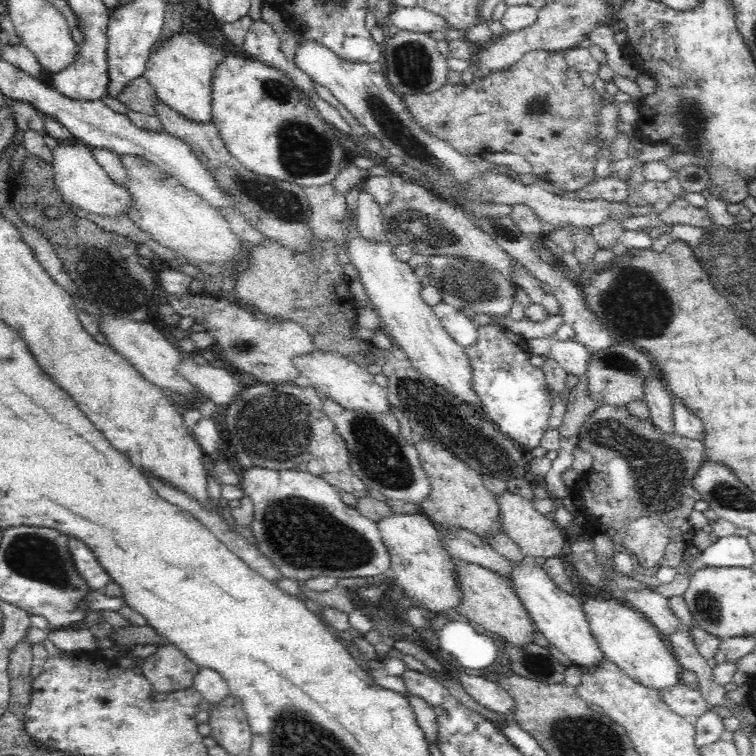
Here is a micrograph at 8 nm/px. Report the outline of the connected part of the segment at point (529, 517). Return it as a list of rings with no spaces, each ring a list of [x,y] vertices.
[[[502,491],[498,496],[495,495],[495,499],[498,505],[498,519],[500,519],[499,528],[520,547],[520,551],[528,558],[561,556],[566,544],[566,536],[562,534],[561,528],[556,525],[551,516],[540,514],[530,501],[510,491]]]

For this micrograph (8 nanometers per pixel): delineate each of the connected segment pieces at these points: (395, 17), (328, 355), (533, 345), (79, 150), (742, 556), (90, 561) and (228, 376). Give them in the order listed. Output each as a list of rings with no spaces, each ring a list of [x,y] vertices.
[[[420,6],[414,8],[393,7],[387,18],[387,25],[395,25],[401,30],[416,33],[432,33],[446,31],[446,21],[440,16],[435,16]]]
[[[316,348],[294,358],[291,363],[299,370],[301,379],[318,390],[323,397],[336,401],[346,410],[368,410],[378,414],[391,414],[386,389],[374,381],[374,376],[364,366],[354,362],[346,354],[330,349]]]
[[[552,336],[531,338],[527,340],[529,351],[548,356],[562,366],[569,375],[576,375],[577,379],[585,374],[590,349],[576,338],[560,341]]]
[[[80,142],[76,145],[56,145],[51,150],[51,172],[54,177],[54,186],[58,189],[64,205],[75,204],[78,208],[99,214],[122,218],[127,216],[127,206],[131,203],[127,186],[116,185],[108,176],[106,170],[94,158],[92,148]]]
[[[738,535],[720,537],[700,552],[698,562],[702,567],[710,568],[749,568],[755,562],[754,550],[746,537]]]
[[[70,538],[66,544],[70,551],[71,562],[76,573],[88,585],[88,589],[97,592],[103,590],[111,579],[104,573],[102,565],[95,560],[94,553],[87,548],[84,541],[78,542],[78,538]]]
[[[184,351],[181,352],[178,366],[175,367],[177,376],[190,381],[190,384],[198,388],[202,394],[207,395],[207,398],[215,404],[234,402],[243,390],[240,380],[232,372],[234,371],[226,367],[198,365],[194,362],[193,354]]]

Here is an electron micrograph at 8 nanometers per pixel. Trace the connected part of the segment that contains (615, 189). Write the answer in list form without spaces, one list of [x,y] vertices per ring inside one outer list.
[[[608,175],[604,178],[595,177],[595,179],[586,184],[586,186],[572,191],[569,195],[571,198],[584,200],[604,199],[607,201],[625,202],[628,193],[626,181]]]

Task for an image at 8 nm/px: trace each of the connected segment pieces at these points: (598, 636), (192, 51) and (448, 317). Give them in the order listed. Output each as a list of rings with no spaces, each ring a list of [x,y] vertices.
[[[590,598],[584,602],[587,624],[603,652],[604,658],[610,658],[623,673],[626,673],[642,686],[656,690],[666,690],[682,682],[682,668],[674,653],[668,650],[668,644],[660,640],[660,633],[652,628],[650,620],[629,604],[618,604],[616,600],[598,600]]]
[[[181,30],[170,34],[170,36],[160,36],[156,40],[156,44],[151,48],[146,60],[146,70],[143,71],[142,76],[146,77],[146,80],[151,84],[151,88],[154,88],[157,94],[157,99],[164,105],[177,111],[184,117],[194,122],[211,122],[211,73],[214,72],[214,68],[222,62],[224,54],[216,48],[212,48],[210,44],[204,42],[200,36],[186,31],[185,34],[181,33]]]
[[[440,301],[433,306],[433,311],[438,315],[445,331],[460,346],[465,349],[470,348],[477,341],[477,324],[467,318],[464,313],[460,314],[454,306],[443,304]]]

